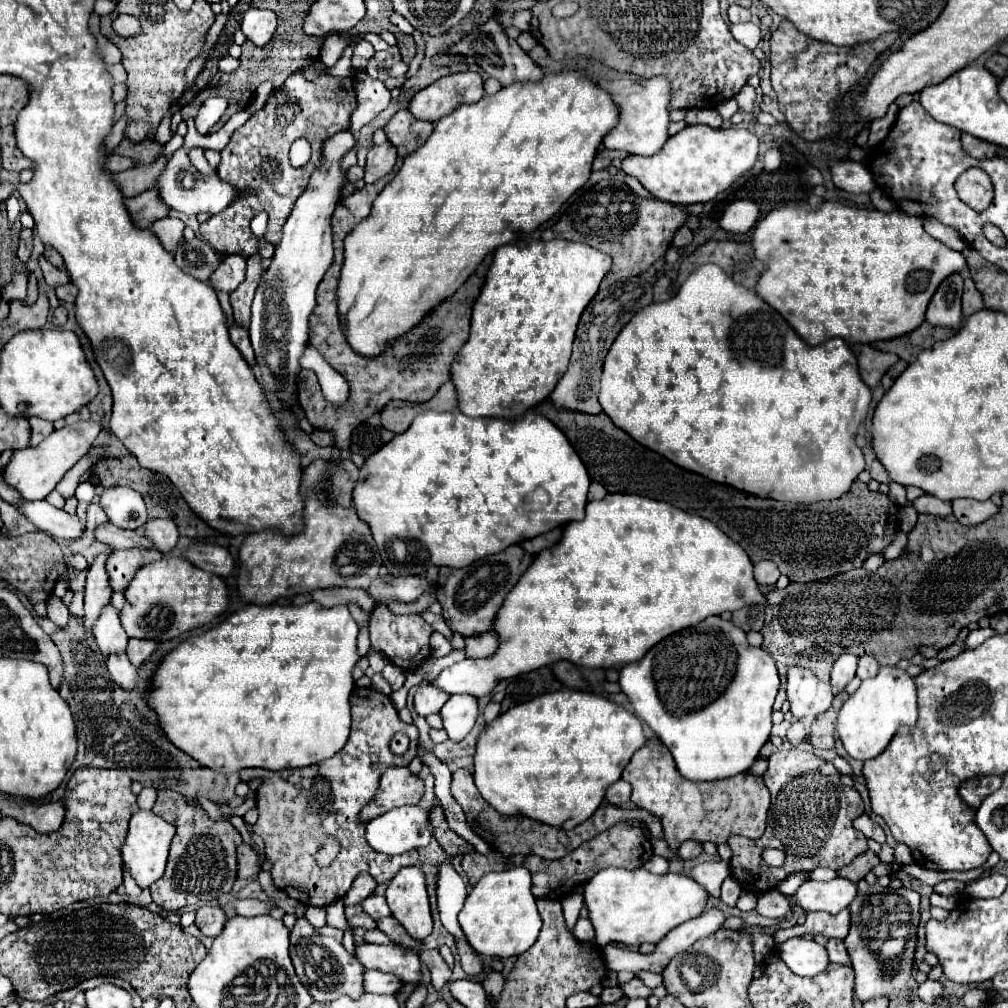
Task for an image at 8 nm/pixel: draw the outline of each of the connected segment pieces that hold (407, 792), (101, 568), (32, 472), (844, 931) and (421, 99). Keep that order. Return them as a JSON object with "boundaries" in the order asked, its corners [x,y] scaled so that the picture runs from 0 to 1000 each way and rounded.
{"boundaries":[[[[387,761],[377,773],[377,781],[369,797],[365,797],[361,805],[357,805],[357,814],[365,816],[387,803],[399,799],[413,799],[419,787],[421,777],[415,769],[409,769],[403,761]]],[[[107,545],[99,549],[94,555],[89,564],[87,564],[87,574],[85,574],[85,590],[83,590],[83,616],[85,624],[91,626],[93,616],[99,610],[99,604],[109,598],[111,592],[111,582],[107,578],[107,568],[105,568],[105,557],[111,546]]],[[[77,418],[60,428],[54,428],[36,443],[26,443],[26,445],[14,447],[10,459],[4,463],[4,477],[8,477],[8,481],[12,481],[16,487],[20,487],[24,497],[46,495],[48,489],[63,473],[63,469],[67,465],[71,465],[87,449],[93,436],[97,434],[97,430],[99,430],[99,420]]],[[[837,902],[829,908],[817,906],[817,904],[810,904],[810,906],[802,906],[800,908],[800,916],[798,918],[788,918],[784,922],[774,922],[768,926],[770,936],[780,934],[782,930],[788,928],[819,928],[819,930],[829,930],[829,932],[837,932],[843,924],[843,904]]],[[[462,70],[462,72],[450,72],[450,74],[442,74],[435,80],[431,80],[429,84],[425,84],[423,88],[415,90],[409,100],[407,100],[407,110],[413,118],[421,118],[427,122],[437,120],[442,112],[448,112],[450,108],[454,108],[454,104],[460,102],[472,102],[480,96],[480,88],[478,88],[478,74],[472,70]]]]}

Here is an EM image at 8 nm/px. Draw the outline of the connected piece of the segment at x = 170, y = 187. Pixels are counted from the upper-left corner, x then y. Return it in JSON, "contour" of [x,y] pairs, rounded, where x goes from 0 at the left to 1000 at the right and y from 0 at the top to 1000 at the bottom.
{"contour":[[[177,148],[173,150],[173,154],[167,158],[167,164],[163,168],[163,172],[159,174],[159,180],[155,180],[155,188],[159,191],[159,197],[163,197],[163,203],[167,203],[173,209],[185,211],[185,213],[194,213],[198,209],[212,213],[218,211],[220,207],[224,207],[232,197],[236,197],[236,191],[230,184],[226,184],[224,180],[218,180],[218,176],[210,174],[204,176],[200,174],[185,156],[185,150]]]}

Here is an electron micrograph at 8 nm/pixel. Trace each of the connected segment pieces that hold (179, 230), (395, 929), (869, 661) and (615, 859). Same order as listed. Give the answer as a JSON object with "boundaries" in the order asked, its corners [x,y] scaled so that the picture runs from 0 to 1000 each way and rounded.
{"boundaries":[[[[163,215],[155,221],[151,221],[151,231],[157,235],[163,247],[174,251],[177,242],[182,237],[184,222],[175,215]]],[[[379,910],[379,912],[375,912],[375,914],[373,914],[373,920],[375,920],[381,928],[385,928],[387,934],[391,934],[391,936],[395,936],[395,938],[399,938],[399,939],[411,941],[411,943],[417,941],[417,936],[411,934],[411,932],[399,922],[399,918],[397,918],[391,910]]],[[[857,650],[857,652],[853,652],[853,656],[851,656],[851,666],[849,666],[849,672],[853,672],[853,674],[863,674],[863,672],[869,672],[871,664],[873,664],[873,660],[867,656],[867,652]]],[[[623,814],[611,816],[609,820],[601,822],[599,826],[591,828],[589,832],[581,834],[562,850],[554,854],[544,854],[536,850],[522,850],[520,860],[526,862],[528,868],[528,888],[530,890],[544,890],[544,892],[562,892],[573,878],[587,872],[595,862],[601,860],[619,860],[619,862],[631,862],[637,860],[645,850],[649,848],[645,832],[639,828],[639,824]]]]}

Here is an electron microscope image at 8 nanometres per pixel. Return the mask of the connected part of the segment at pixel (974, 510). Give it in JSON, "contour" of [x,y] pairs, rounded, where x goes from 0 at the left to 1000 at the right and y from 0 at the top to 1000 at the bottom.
{"contour":[[[948,495],[944,497],[946,513],[954,521],[972,521],[984,511],[990,509],[990,501],[986,497],[968,497],[968,495]]]}

